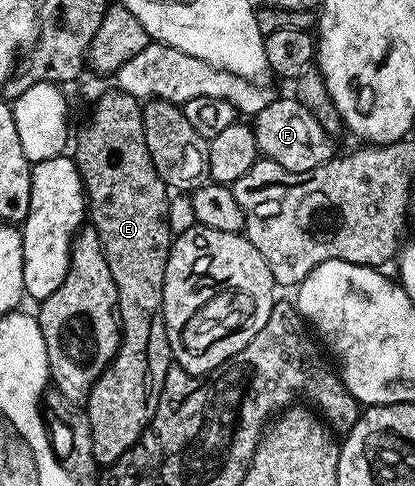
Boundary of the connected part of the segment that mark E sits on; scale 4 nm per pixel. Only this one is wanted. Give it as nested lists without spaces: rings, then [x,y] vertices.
[[[111,90],[93,105],[92,116],[89,117],[80,140],[77,143],[75,140],[74,143],[76,167],[84,179],[86,199],[90,204],[90,223],[96,228],[102,241],[106,265],[110,265],[110,277],[114,277],[114,285],[118,289],[116,305],[120,320],[120,348],[116,351],[116,358],[102,373],[86,400],[94,441],[94,457],[100,465],[116,463],[122,453],[139,443],[141,433],[148,428],[148,422],[158,409],[166,373],[174,363],[162,318],[164,274],[168,251],[174,238],[168,224],[170,191],[158,177],[150,153],[146,149],[144,109],[141,100],[122,90]]]

